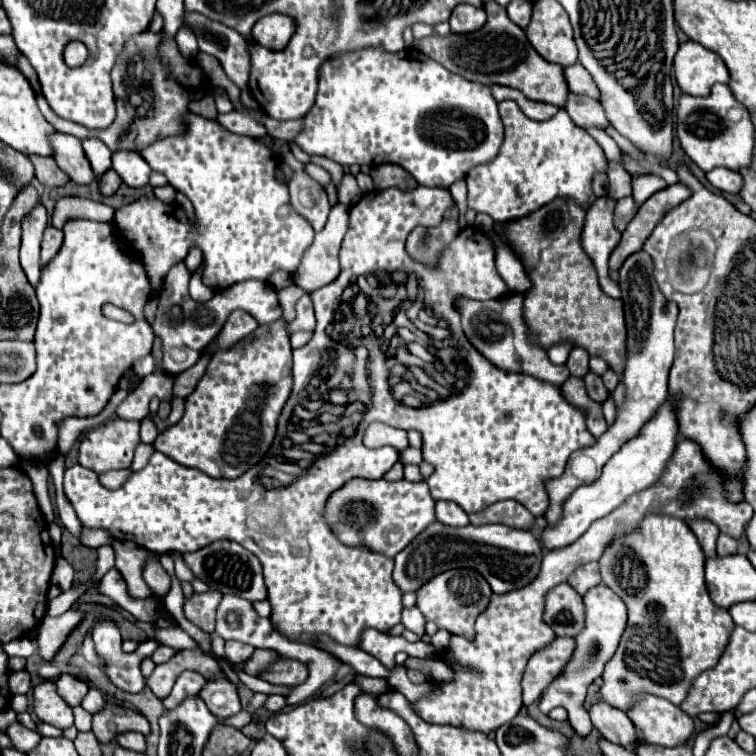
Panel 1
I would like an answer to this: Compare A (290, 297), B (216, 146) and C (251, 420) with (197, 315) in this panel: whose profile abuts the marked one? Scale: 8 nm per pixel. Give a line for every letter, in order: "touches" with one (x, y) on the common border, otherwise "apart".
A: touches (279, 304)
B: touches (240, 282)
C: touches (269, 323)

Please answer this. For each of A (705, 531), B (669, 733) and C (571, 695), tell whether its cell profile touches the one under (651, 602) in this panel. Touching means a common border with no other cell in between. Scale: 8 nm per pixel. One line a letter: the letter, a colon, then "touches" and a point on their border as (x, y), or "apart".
A: touches (697, 540)
B: touches (654, 696)
C: touches (625, 626)

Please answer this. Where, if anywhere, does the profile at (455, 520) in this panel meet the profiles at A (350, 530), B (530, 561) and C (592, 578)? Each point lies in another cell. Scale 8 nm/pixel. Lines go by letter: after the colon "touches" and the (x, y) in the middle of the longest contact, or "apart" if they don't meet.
A: touches (433, 512)
B: touches (451, 526)
C: apart

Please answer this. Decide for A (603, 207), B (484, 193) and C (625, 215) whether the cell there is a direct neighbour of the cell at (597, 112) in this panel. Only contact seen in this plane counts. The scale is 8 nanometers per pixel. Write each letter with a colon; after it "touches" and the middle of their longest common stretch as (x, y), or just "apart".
A: apart
B: touches (572, 119)
C: apart

